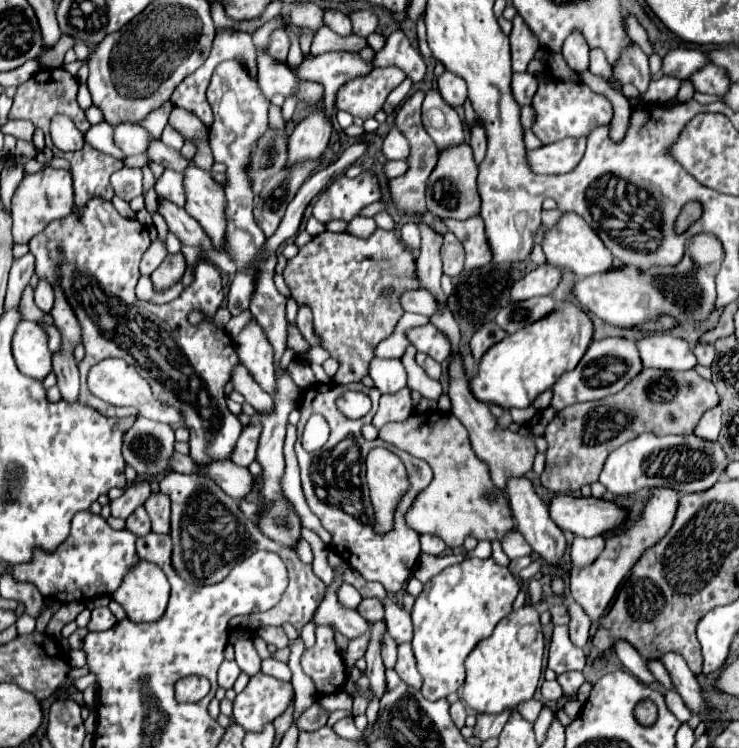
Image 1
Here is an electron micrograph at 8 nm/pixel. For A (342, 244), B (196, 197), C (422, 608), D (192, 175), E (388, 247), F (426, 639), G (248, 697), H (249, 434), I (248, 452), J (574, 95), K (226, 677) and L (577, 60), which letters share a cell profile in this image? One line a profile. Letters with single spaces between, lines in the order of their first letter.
A E
B D
C F
G
H I
J
K
L

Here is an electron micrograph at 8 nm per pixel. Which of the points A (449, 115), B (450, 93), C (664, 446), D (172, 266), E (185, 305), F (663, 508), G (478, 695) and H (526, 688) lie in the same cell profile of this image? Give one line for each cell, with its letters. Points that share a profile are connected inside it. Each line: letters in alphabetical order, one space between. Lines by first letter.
A
B
C
D
E
F
G H

